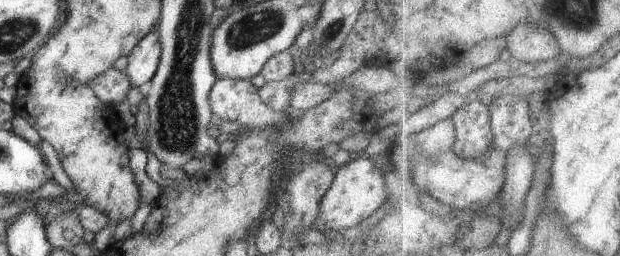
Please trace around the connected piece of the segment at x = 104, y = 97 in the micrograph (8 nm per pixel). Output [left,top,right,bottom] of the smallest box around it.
[90,66,135,105]

